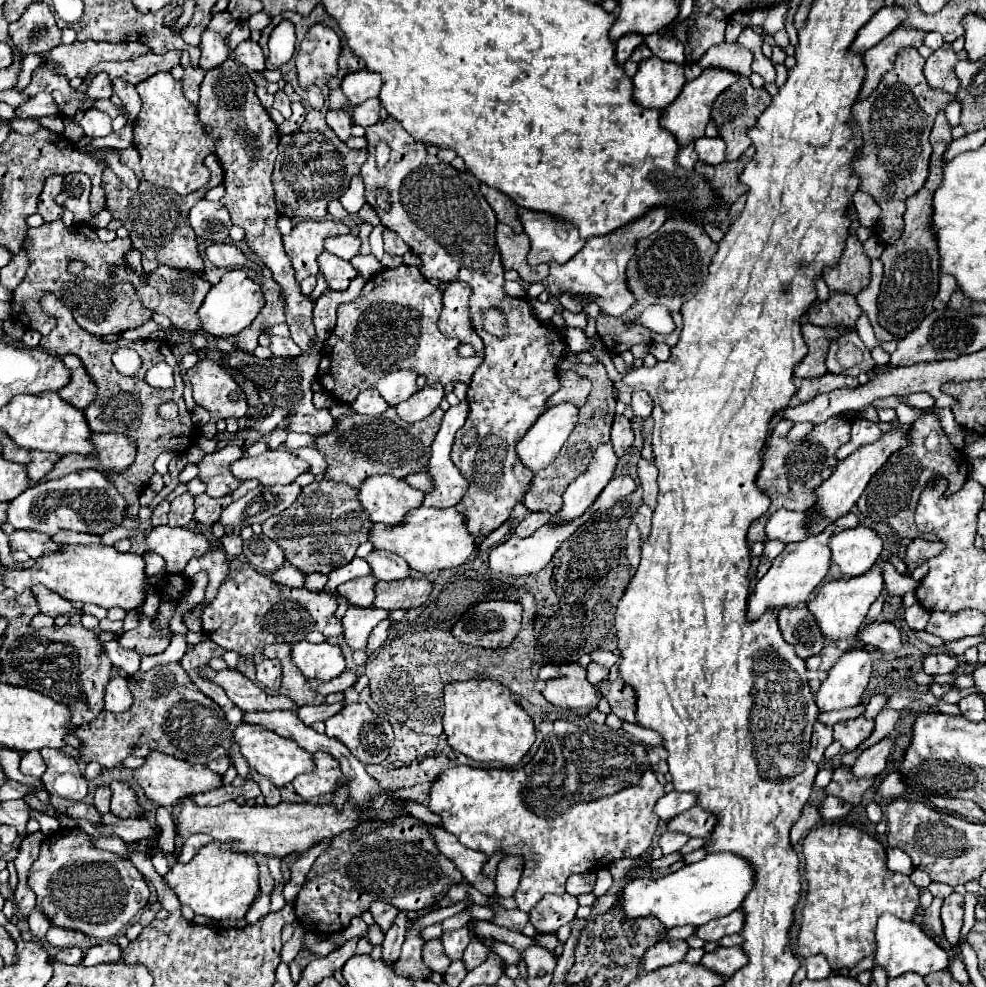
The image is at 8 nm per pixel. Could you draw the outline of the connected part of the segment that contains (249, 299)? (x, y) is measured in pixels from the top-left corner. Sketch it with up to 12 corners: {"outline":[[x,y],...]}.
{"outline":[[243,270],[225,272],[197,312],[199,332],[235,336],[265,298]]}

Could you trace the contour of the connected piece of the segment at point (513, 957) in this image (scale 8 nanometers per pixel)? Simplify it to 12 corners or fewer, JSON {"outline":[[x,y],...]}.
{"outline":[[497,940],[493,951],[506,965],[519,963],[520,955],[513,947]]}

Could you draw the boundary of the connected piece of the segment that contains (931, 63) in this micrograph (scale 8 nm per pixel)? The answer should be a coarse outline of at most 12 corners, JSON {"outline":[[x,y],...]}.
{"outline":[[951,44],[935,50],[923,68],[931,88],[955,94],[953,66],[967,58]]}

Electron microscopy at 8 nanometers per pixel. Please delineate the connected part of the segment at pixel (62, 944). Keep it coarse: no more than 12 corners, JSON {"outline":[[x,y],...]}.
{"outline":[[51,926],[45,942],[55,948],[79,946],[81,932]]}

